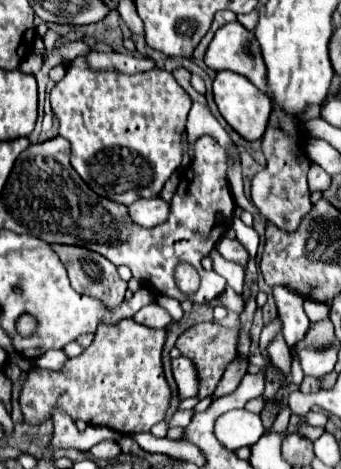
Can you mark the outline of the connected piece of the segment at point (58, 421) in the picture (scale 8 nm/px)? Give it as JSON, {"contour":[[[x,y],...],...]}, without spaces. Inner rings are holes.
{"contour":[[[58,408],[52,414],[52,422],[54,422],[54,438],[52,445],[59,448],[78,448],[78,450],[90,450],[94,444],[98,444],[100,440],[114,440],[118,442],[120,438],[124,438],[126,434],[118,434],[112,432],[110,428],[102,428],[102,426],[88,426],[84,432],[80,432],[74,424],[74,420],[60,412]]]}

